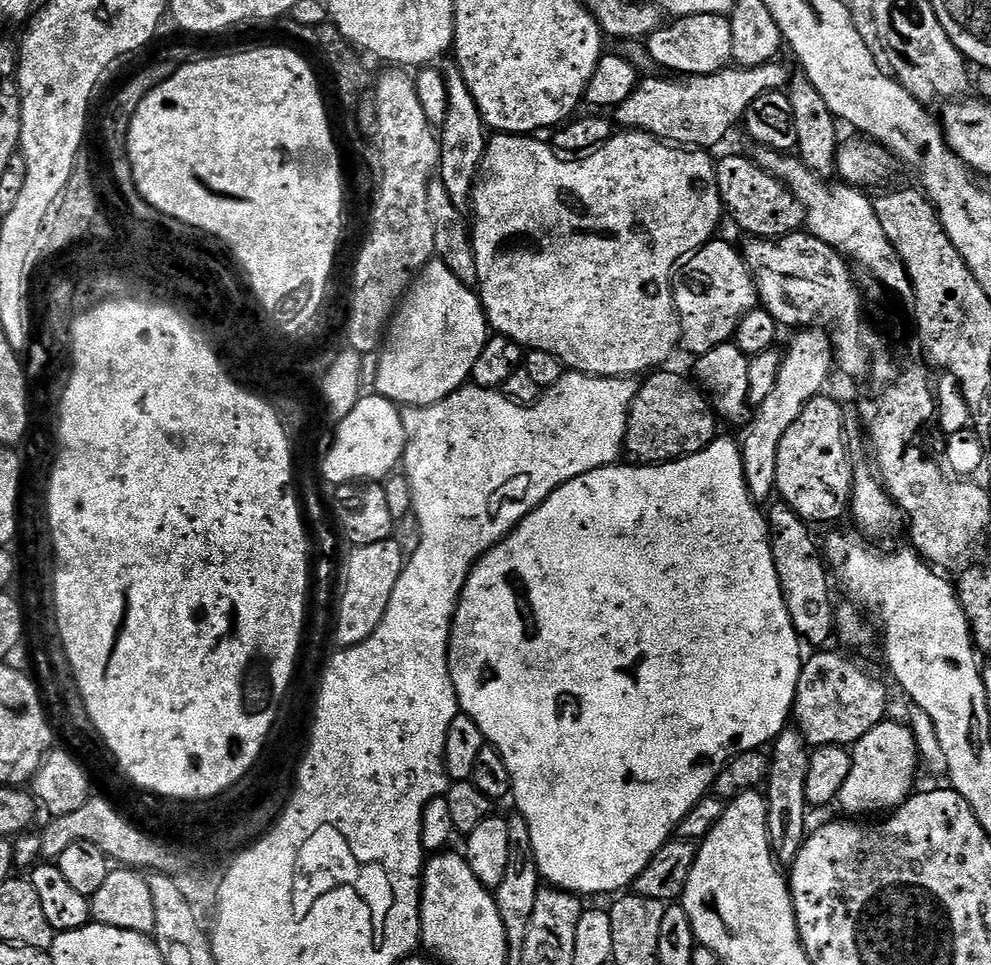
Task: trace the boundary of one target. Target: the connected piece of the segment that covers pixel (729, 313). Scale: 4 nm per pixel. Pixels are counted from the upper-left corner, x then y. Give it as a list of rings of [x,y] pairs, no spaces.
[[[713,238],[704,247],[693,252],[691,256],[683,261],[682,271],[674,280],[674,295],[676,298],[676,313],[680,316],[680,340],[679,347],[685,348],[692,358],[705,356],[710,350],[714,350],[719,344],[729,343],[735,337],[738,330],[738,322],[750,310],[758,307],[756,295],[756,283],[746,266],[743,255],[736,252],[721,238]]]

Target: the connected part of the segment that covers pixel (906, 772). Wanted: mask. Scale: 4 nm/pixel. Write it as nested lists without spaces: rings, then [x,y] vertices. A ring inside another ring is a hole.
[[[885,722],[871,728],[871,730],[869,730],[869,732],[854,745],[851,749],[852,769],[850,770],[850,774],[846,778],[846,782],[842,786],[842,790],[840,791],[840,795],[838,797],[838,808],[841,808],[841,810],[844,811],[841,813],[847,814],[852,818],[867,817],[864,816],[867,812],[880,812],[879,814],[887,814],[899,808],[909,796],[913,795],[914,787],[912,788],[912,783],[916,780],[916,736],[917,733],[913,731],[913,729],[909,728],[907,723],[900,722],[900,724],[891,724],[891,722]]]

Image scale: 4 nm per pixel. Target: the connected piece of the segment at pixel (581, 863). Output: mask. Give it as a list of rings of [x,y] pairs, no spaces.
[[[717,438],[711,444],[707,444],[704,451],[693,452],[691,456],[683,456],[682,459],[672,460],[668,464],[641,464],[637,466],[631,462],[614,463],[608,465],[607,468],[590,470],[586,474],[558,486],[558,490],[551,492],[505,540],[495,544],[481,560],[477,560],[472,565],[472,572],[466,578],[466,586],[462,590],[459,602],[456,603],[456,615],[452,618],[452,636],[448,639],[450,678],[454,682],[454,690],[460,703],[461,713],[474,718],[474,722],[478,722],[478,730],[482,730],[485,741],[495,748],[496,753],[503,758],[510,770],[511,799],[516,800],[515,811],[521,812],[530,825],[530,842],[534,850],[536,865],[540,871],[540,879],[545,885],[559,888],[562,892],[575,892],[581,898],[600,896],[603,892],[620,894],[631,889],[635,885],[638,874],[642,874],[642,870],[646,870],[646,866],[650,866],[650,862],[658,854],[658,850],[662,850],[662,846],[673,839],[682,818],[686,818],[686,814],[690,814],[692,807],[709,795],[718,774],[731,762],[732,758],[743,752],[755,752],[771,745],[772,741],[784,731],[789,723],[794,712],[796,687],[800,677],[802,641],[790,622],[790,614],[786,610],[782,586],[778,582],[778,570],[774,566],[774,558],[772,557],[770,524],[766,516],[760,512],[763,511],[752,501],[746,490],[746,478],[742,470],[739,443],[735,439],[732,441]]]

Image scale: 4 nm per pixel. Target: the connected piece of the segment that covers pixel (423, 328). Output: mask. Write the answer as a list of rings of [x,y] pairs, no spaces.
[[[434,258],[412,281],[396,309],[396,315],[392,317],[386,339],[379,349],[375,391],[387,400],[394,401],[397,406],[429,408],[431,404],[437,404],[469,383],[474,362],[478,362],[478,354],[482,354],[489,335],[488,314],[484,311],[479,295],[469,285],[458,282],[450,266]]]

